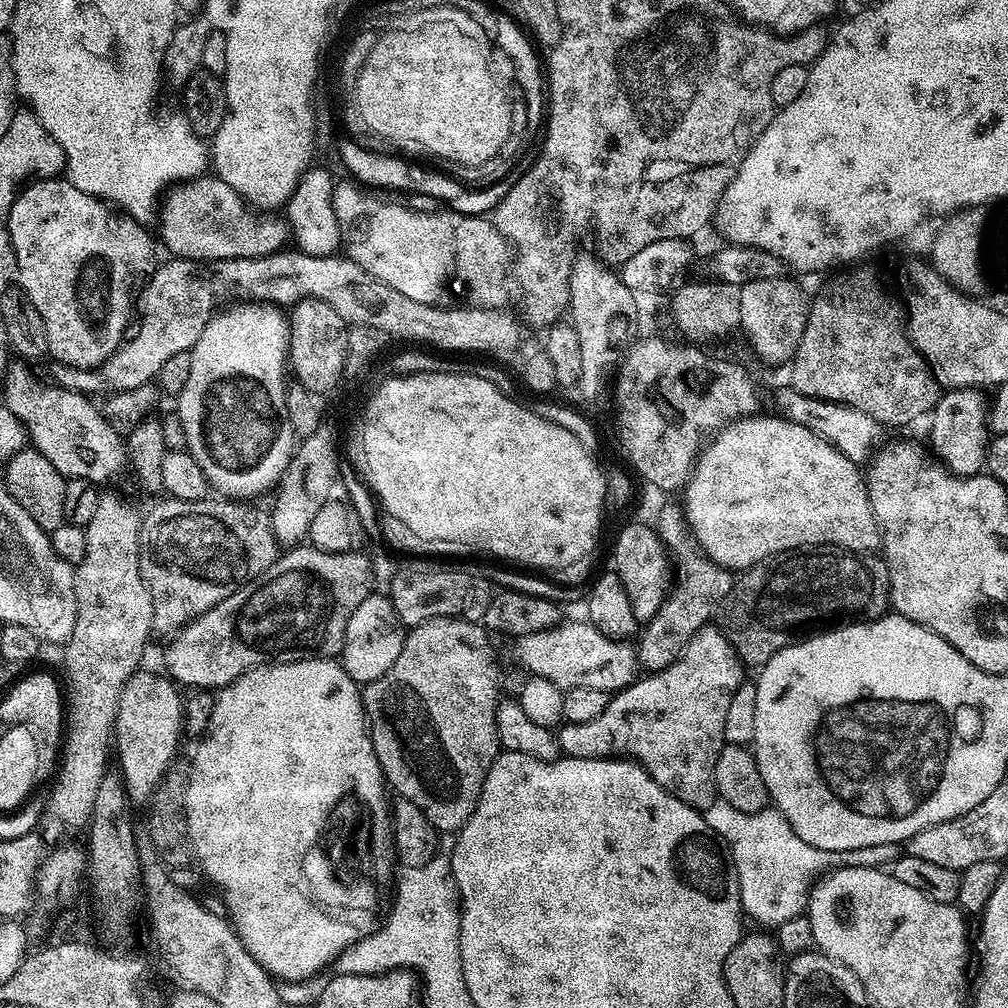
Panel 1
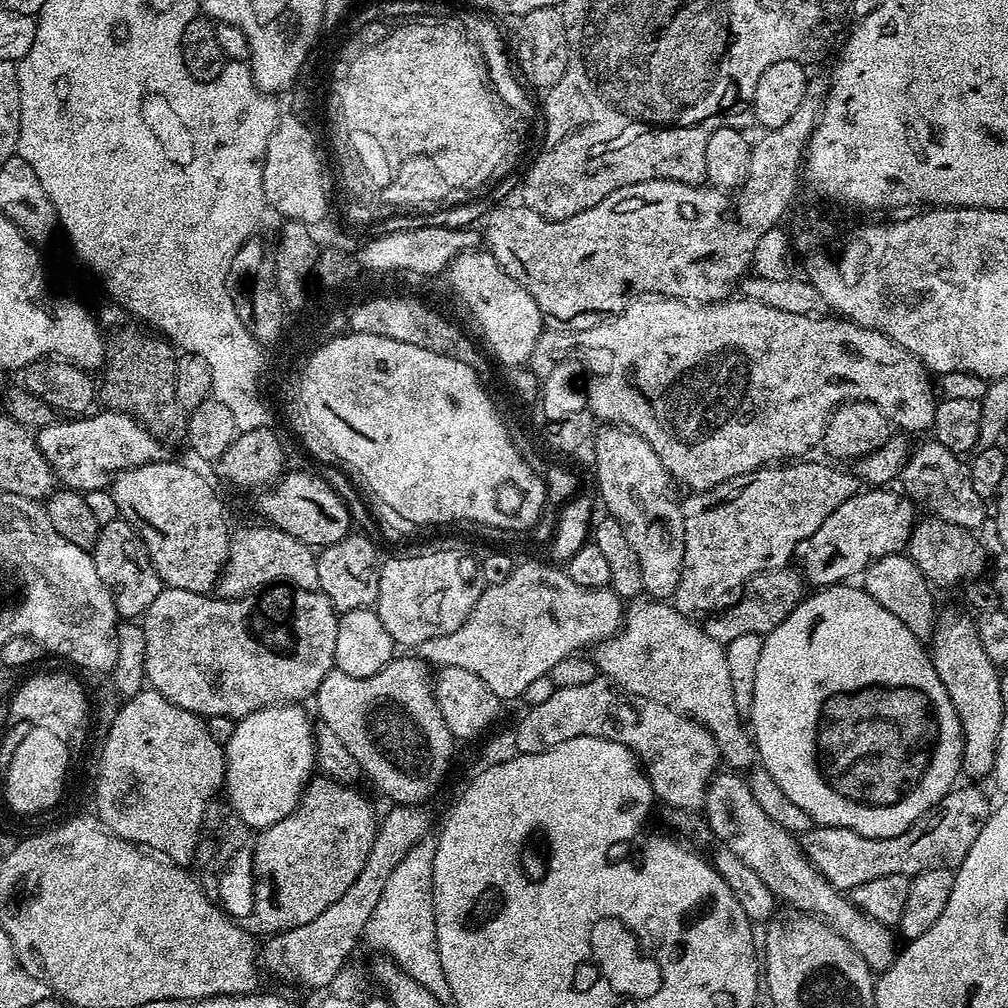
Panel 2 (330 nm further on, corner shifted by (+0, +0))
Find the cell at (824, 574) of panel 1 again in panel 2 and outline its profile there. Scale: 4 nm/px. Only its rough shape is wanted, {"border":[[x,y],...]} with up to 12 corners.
{"border":[[795,567],[759,572],[702,627],[723,645],[763,638],[804,601]]}

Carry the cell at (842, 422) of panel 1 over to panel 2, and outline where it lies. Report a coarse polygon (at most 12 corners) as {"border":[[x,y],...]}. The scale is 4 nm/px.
{"border":[[928,438],[902,473],[933,516],[983,528],[969,465]]}

